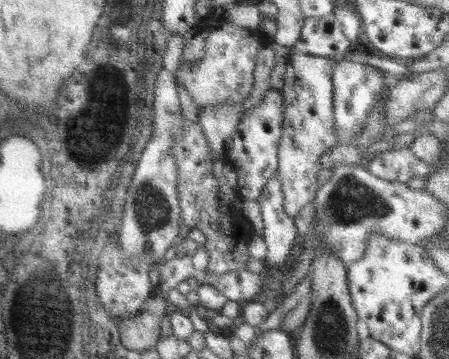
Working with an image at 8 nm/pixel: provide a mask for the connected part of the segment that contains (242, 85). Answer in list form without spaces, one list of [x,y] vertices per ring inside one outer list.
[[[221,21],[217,29],[209,29],[209,32],[203,33],[206,33],[206,52],[203,59],[198,63],[181,63],[176,79],[189,91],[198,105],[199,113],[203,108],[225,102],[243,103],[253,89],[253,70],[258,51],[262,47],[257,31]]]

